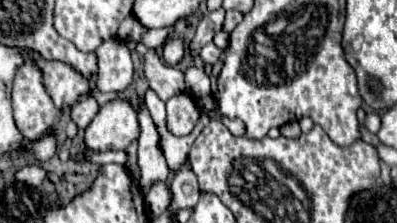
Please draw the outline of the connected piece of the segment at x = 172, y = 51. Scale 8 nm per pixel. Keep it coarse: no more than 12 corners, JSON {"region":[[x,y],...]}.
{"region":[[170,38],[164,46],[164,60],[178,64],[186,46],[182,40]]}

